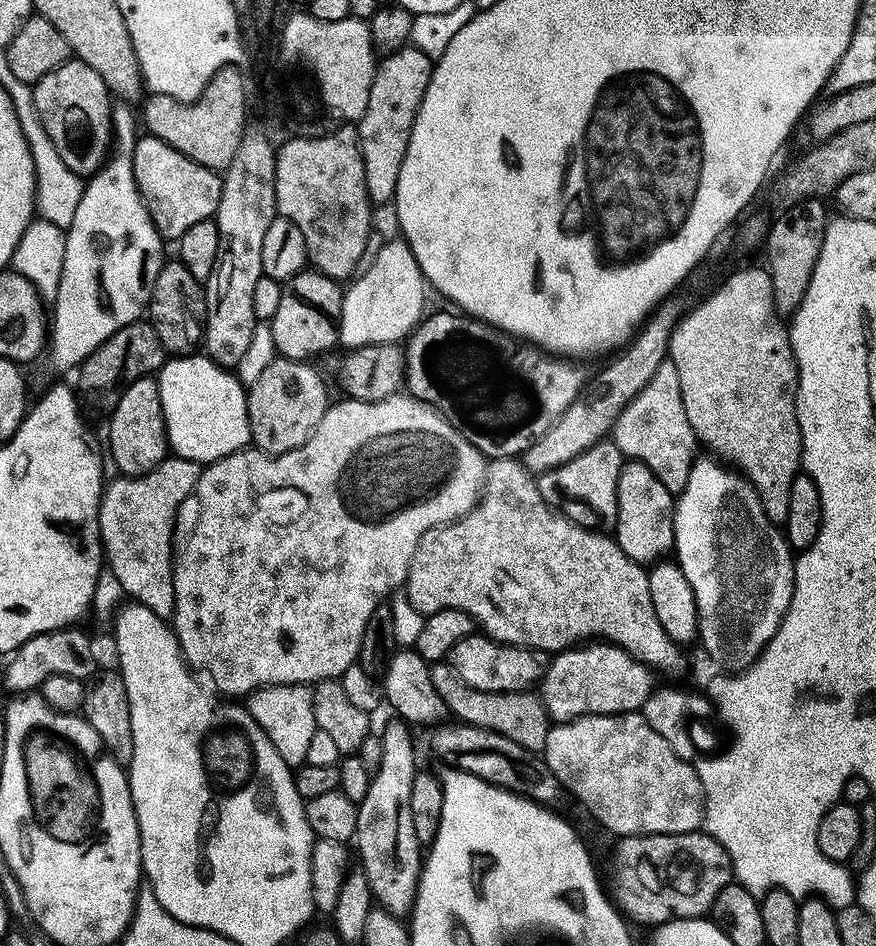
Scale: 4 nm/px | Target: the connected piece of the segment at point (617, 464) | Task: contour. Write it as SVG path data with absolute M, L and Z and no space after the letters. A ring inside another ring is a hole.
M605 438L590 446L576 458L570 458L562 466L549 472L539 473L538 483L540 492L549 504L585 504L602 523L608 526L615 525L616 511L618 510L618 478L624 468L626 457L620 453L618 446L611 439Z

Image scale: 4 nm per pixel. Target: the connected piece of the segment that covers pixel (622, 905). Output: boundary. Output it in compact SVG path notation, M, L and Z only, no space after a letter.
M703 830L622 836L615 842L610 896L625 917L640 924L655 926L667 920L707 917L720 891L733 879L726 850Z

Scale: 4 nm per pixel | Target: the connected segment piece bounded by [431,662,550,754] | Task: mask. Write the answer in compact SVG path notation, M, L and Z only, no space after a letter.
M447 662L433 663L431 669L434 690L438 690L438 698L442 698L442 702L446 702L449 713L457 721L472 724L476 728L494 730L498 734L510 738L510 742L522 746L525 753L543 753L550 721L548 712L535 691L483 692L474 690L474 686L466 686L466 682L462 682L462 678L458 678L452 665Z

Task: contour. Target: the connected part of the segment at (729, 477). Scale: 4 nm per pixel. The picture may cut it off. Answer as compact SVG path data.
M700 458L693 463L690 470L690 478L675 501L674 534L676 535L676 547L674 549L674 560L675 563L680 565L682 574L686 574L686 582L690 582L690 586L694 590L694 598L698 606L698 618L700 619L699 643L704 643L704 648L708 651L709 658L720 667L717 669L723 670L728 674L735 674L749 668L760 656L760 653L763 652L764 647L774 638L774 634L778 630L778 626L782 622L782 618L792 601L794 582L796 581L796 566L793 549L789 548L783 531L773 524L772 519L764 513L760 495L752 489L752 484L748 480L745 480L739 471L725 466L719 459L707 459L703 460L703 458Z

